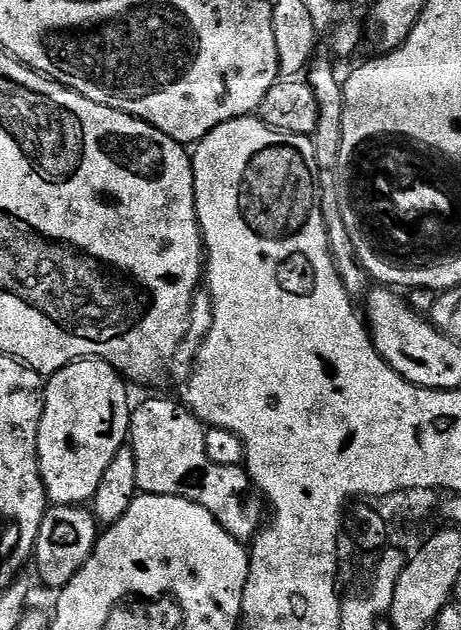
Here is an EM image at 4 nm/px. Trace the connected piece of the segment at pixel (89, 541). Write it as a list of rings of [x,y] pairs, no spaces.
[[[54,505],[47,508],[32,558],[32,565],[38,568],[39,579],[53,591],[61,591],[94,553],[99,536],[99,521],[89,508],[80,505]]]

